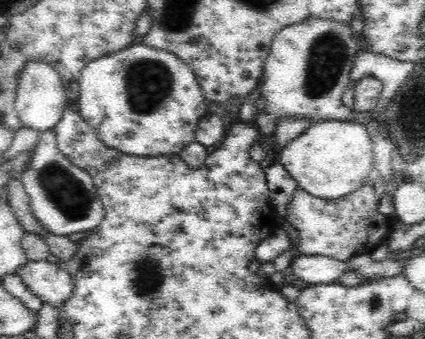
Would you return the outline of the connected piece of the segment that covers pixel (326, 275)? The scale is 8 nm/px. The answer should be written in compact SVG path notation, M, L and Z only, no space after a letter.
M306 255L293 257L289 270L297 279L310 284L329 284L336 282L347 268L347 261L332 259L325 255Z

